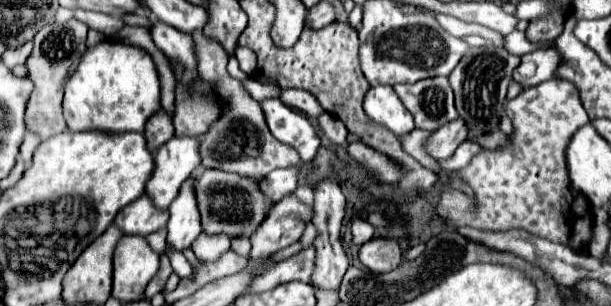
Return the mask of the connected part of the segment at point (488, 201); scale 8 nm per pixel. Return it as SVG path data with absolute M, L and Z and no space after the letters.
M550 78L546 82L540 82L536 86L524 88L514 100L508 100L506 104L508 116L514 124L512 134L512 146L504 150L482 150L474 160L468 164L468 168L462 168L458 174L472 186L474 198L452 190L448 184L444 186L440 194L440 202L436 212L444 216L446 224L470 224L484 230L510 230L510 228L524 228L532 234L544 236L552 242L562 242L570 246L572 250L582 250L592 238L592 212L588 208L588 200L572 188L568 170L566 170L566 158L564 150L568 146L570 136L584 126L590 118L586 110L580 104L578 90L572 82Z

